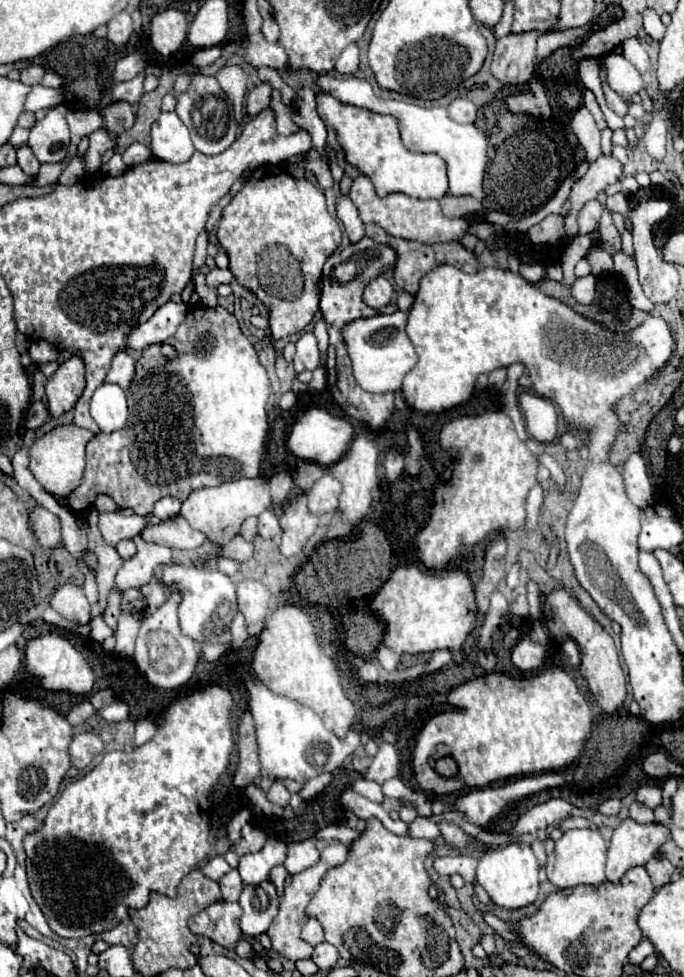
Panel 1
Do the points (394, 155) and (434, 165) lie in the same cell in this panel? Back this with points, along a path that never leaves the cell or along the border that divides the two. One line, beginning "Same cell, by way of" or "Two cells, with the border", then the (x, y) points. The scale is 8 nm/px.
Same cell, by way of (413, 175)

